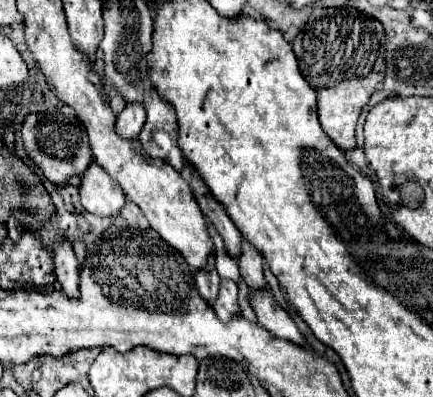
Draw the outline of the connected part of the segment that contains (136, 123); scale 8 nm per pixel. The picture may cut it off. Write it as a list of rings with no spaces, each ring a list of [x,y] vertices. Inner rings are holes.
[[[138,103],[126,105],[124,111],[118,115],[116,133],[120,137],[126,137],[128,141],[132,141],[138,137],[144,121],[146,121],[146,109],[142,109],[142,105],[138,105]]]

